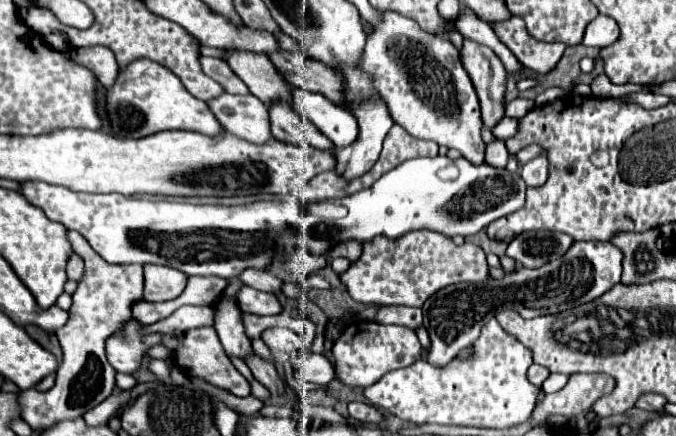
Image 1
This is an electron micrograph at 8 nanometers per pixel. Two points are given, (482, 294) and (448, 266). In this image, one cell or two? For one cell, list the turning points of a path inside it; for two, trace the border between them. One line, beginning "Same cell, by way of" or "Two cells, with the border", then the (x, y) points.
Two cells, with the border (422, 308), (424, 302), (431, 295), (449, 285), (462, 282), (485, 284), (494, 279)

